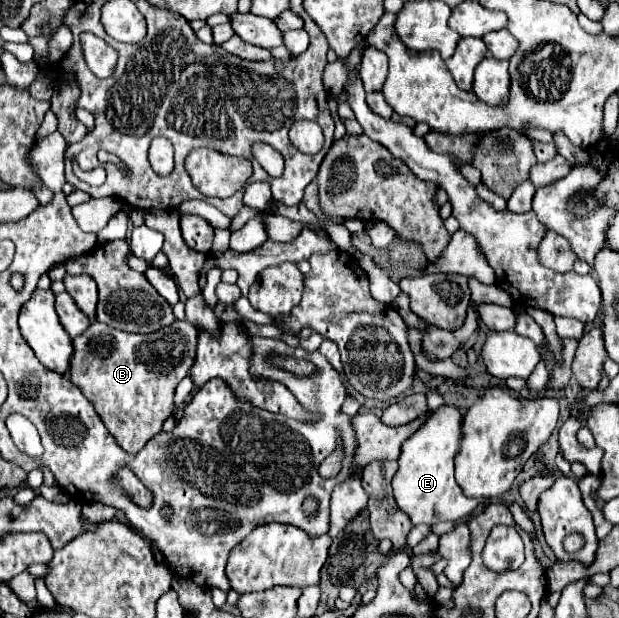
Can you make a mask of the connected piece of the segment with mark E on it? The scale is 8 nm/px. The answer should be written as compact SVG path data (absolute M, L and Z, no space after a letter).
M455 405L439 407L427 423L403 443L401 455L397 459L399 469L391 481L395 501L403 513L409 515L413 525L429 525L441 521L459 521L469 517L485 499L467 499L453 477L453 457L459 449L461 437L461 411Z

